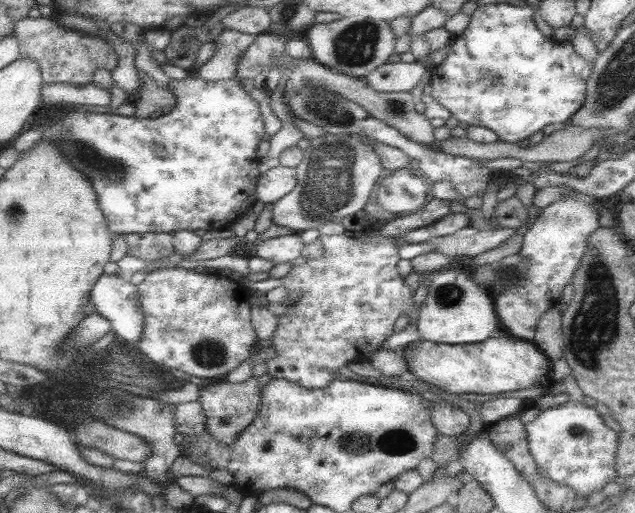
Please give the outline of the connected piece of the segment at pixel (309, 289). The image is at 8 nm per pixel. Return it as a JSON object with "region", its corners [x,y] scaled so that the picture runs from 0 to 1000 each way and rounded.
{"region":[[[679,386],[649,417],[613,429],[594,444],[594,450],[575,452],[573,464],[557,464],[553,454],[502,458],[501,472],[507,491],[476,513],[466,511],[447,540],[389,550],[387,540],[381,538],[373,550],[392,565],[420,569],[427,561],[443,558],[452,575],[444,589],[449,595],[449,610],[435,618],[433,645],[424,659],[427,676],[435,686],[433,696],[416,702],[417,727],[428,739],[447,739],[480,758],[509,758],[521,741],[532,737],[531,729],[526,729],[531,719],[546,715],[550,708],[578,704],[586,688],[597,682],[602,669],[619,649],[619,630],[631,610],[644,618],[644,632],[654,628],[657,604],[650,596],[650,571],[622,526],[628,509],[627,480],[633,478],[631,468],[624,468],[624,458],[674,441],[707,415],[707,392]]]}

